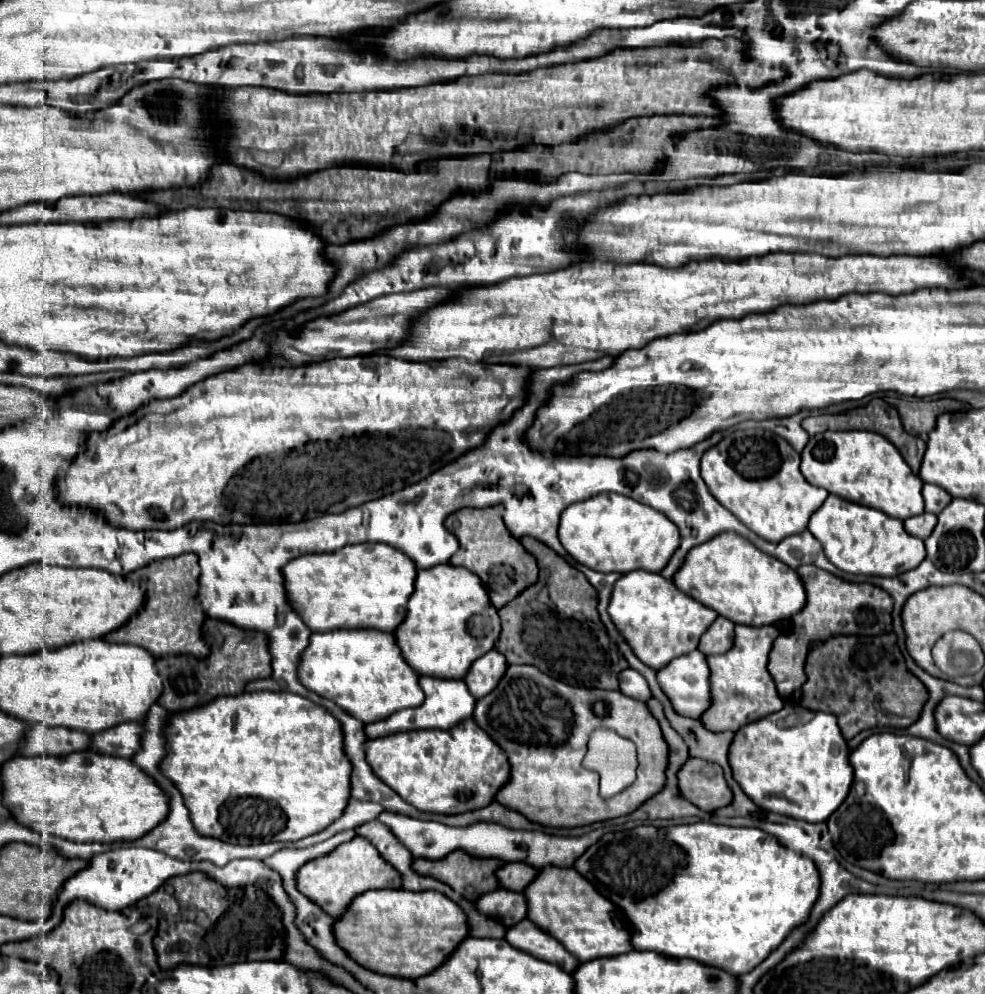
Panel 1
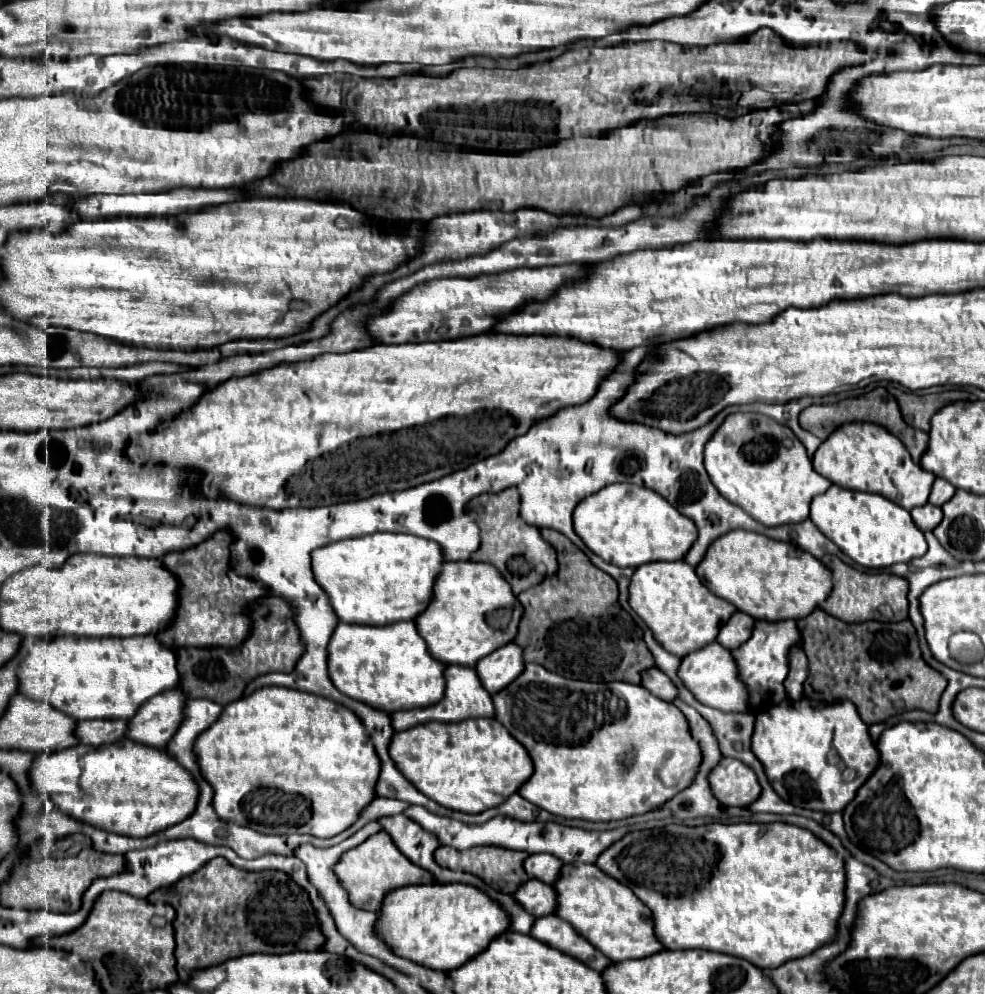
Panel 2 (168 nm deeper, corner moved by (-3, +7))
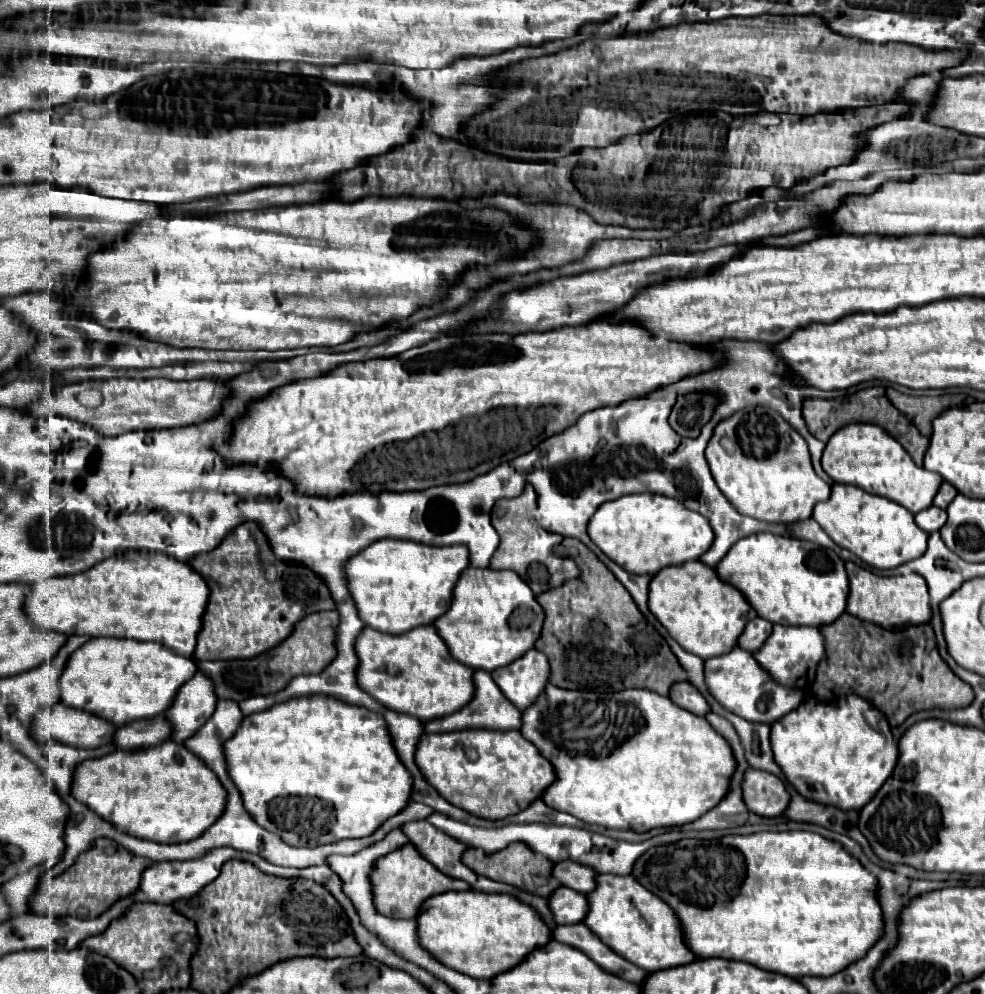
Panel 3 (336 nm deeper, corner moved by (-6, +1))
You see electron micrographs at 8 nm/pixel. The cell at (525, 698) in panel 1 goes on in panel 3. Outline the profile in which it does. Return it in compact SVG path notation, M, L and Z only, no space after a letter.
M545 684L545 690L539 694L539 698L529 708L525 708L521 712L519 732L523 734L523 738L533 742L543 756L547 756L547 760L551 762L551 766L555 770L555 780L551 786L545 788L541 800L559 812L565 812L565 814L571 814L571 816L583 820L585 824L597 824L597 826L605 826L605 828L647 832L651 828L677 826L677 824L697 820L699 816L703 816L703 812L711 810L715 804L719 804L719 800L723 800L723 792L727 792L729 778L735 770L735 758L733 758L729 744L725 742L725 738L721 738L709 726L709 722L705 718L679 708L667 696L659 696L651 690L621 690L621 692L613 692L613 694L599 694L599 692L583 692L583 690L565 690L565 688L557 688L553 684Z

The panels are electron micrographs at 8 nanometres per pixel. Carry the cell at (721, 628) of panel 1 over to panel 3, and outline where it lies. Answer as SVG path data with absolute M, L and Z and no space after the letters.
M755 618L745 626L743 634L737 638L737 644L747 652L755 652L767 640L771 630L773 630L771 622L763 620L763 618Z

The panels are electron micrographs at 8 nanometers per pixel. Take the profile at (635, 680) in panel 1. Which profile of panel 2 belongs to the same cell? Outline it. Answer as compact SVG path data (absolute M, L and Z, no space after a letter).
M650 668L642 674L642 686L646 686L654 696L662 698L662 700L676 700L678 698L678 690L672 684L672 680L658 668Z

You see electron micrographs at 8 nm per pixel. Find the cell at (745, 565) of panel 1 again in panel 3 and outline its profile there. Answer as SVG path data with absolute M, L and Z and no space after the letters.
M755 534L731 546L715 566L719 578L737 588L757 616L783 626L825 626L845 612L847 574L843 560L817 544L775 534Z

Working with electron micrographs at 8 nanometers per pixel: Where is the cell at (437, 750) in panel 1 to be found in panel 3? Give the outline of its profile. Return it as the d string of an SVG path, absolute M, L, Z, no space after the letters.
M517 730L423 734L415 750L415 762L425 780L447 802L479 818L491 820L525 810L535 798L541 798L543 790L553 782L551 764Z

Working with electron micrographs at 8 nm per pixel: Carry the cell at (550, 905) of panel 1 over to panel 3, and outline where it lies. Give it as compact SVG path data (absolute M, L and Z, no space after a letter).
M597 874L595 890L587 894L587 904L589 912L583 924L595 936L599 936L599 940L603 940L603 944L607 944L615 954L639 968L655 972L689 964L697 958L681 942L679 918L675 916L675 912L671 912L671 908L663 900L657 900L655 894L647 892L631 876Z

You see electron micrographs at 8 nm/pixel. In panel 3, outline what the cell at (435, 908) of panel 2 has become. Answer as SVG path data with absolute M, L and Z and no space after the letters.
M449 890L427 898L415 920L419 944L441 964L471 978L493 978L495 972L511 970L533 948L551 940L551 930L535 910L507 894Z

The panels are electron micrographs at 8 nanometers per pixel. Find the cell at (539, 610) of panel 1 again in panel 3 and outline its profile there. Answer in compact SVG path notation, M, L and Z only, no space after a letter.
M563 538L561 544L577 562L581 574L535 598L545 612L535 650L543 652L549 660L551 684L593 692L647 688L667 696L673 682L685 680L667 642L641 616L625 586L585 548L585 544L573 538Z

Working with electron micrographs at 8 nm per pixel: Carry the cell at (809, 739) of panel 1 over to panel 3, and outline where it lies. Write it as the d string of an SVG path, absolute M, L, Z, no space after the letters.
M843 696L829 704L805 700L799 708L771 724L769 740L775 762L781 766L785 778L797 790L797 794L801 794L805 800L817 802L821 806L833 806L845 812L861 810L891 776L897 764L897 742L891 736L885 716L871 708L871 704L867 704L861 696Z

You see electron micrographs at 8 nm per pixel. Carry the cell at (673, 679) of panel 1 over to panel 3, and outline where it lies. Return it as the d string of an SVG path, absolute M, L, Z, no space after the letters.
M735 646L731 652L705 660L705 684L711 696L729 712L749 720L749 722L761 722L771 724L785 716L787 712L795 710L803 700L803 690L797 688L785 688L773 682L765 670L755 662L751 652Z

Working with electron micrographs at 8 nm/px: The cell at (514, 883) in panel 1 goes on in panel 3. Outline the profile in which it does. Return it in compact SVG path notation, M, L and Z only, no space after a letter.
M571 860L555 862L551 874L553 874L553 878L557 878L561 882L561 886L567 886L567 888L577 890L577 892L583 892L583 894L591 892L591 888L595 886L593 884L595 872L591 868L587 868L587 866L575 864Z

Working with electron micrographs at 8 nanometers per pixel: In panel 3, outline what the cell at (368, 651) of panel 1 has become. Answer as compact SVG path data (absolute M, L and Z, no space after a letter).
M417 626L405 634L383 634L375 632L373 628L363 628L361 634L355 640L355 654L357 654L357 684L363 692L373 696L379 704L383 704L389 710L409 714L419 718L421 722L447 716L451 712L457 712L471 700L473 684L471 684L471 668L459 664L457 660L449 658L449 650L445 642L439 638L435 626Z

